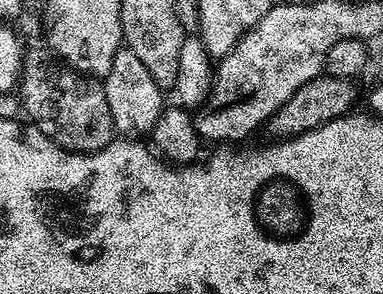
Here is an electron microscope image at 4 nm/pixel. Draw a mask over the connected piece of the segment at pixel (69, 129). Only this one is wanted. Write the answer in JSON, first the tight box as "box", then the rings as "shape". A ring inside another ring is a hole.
{"box":[19,52,115,153],"shape":[[[26,52],[23,57],[19,93],[21,89],[21,105],[29,116],[26,118],[43,135],[73,153],[94,153],[107,147],[115,139],[115,130],[104,84],[96,77],[88,77],[86,73],[58,63],[52,56],[44,56]]]}

